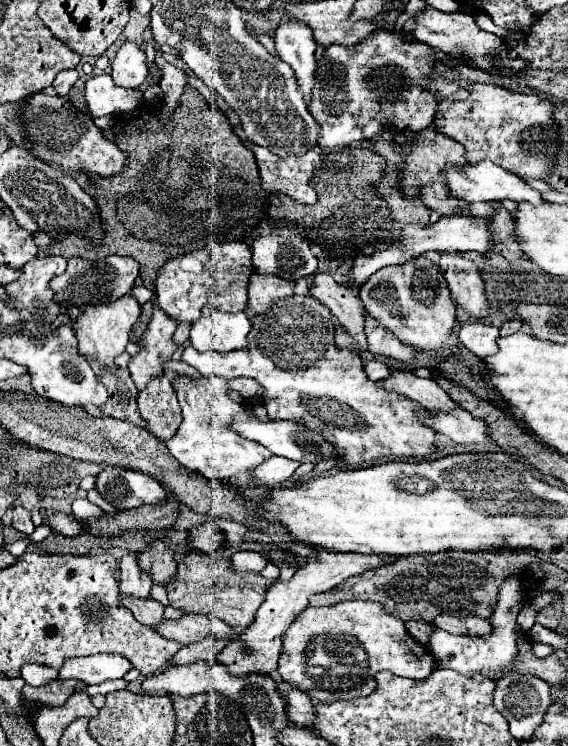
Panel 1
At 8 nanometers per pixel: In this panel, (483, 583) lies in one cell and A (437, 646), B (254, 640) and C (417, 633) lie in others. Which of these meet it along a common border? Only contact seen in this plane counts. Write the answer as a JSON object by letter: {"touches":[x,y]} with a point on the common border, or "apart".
{"A":{"touches":[498,591]},"B":{"touches":[353,576]},"C":{"touches":[418,619]}}

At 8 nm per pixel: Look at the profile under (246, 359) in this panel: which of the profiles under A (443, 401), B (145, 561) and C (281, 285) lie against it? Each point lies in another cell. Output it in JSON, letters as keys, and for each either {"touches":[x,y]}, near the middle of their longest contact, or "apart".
{"A":{"touches":[403,395]},"B":"apart","C":{"touches":[269,306]}}

